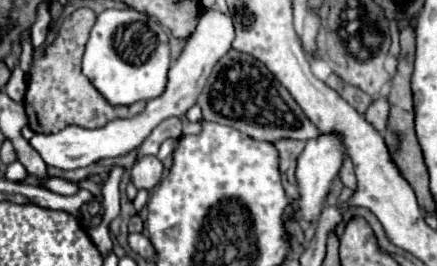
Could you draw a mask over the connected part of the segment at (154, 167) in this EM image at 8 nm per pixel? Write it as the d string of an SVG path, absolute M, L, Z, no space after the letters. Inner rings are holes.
M145 156L137 160L131 168L131 180L137 188L151 190L153 186L159 184L163 176L163 162L157 156Z

